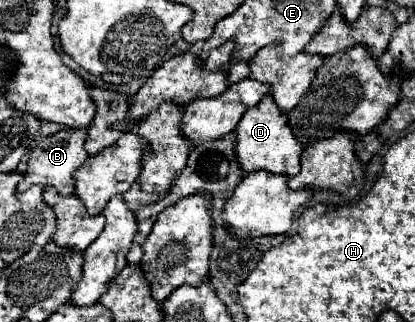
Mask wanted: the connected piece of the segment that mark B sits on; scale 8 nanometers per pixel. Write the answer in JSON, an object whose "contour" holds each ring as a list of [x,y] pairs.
{"contour":[[[62,128],[60,132],[42,138],[28,154],[28,162],[26,162],[26,172],[24,172],[24,180],[18,182],[18,190],[28,190],[32,184],[40,184],[40,186],[54,186],[58,190],[60,196],[72,196],[74,194],[74,178],[72,172],[76,168],[80,168],[86,160],[88,154],[84,150],[84,140],[86,140],[88,132],[84,128]]]}

